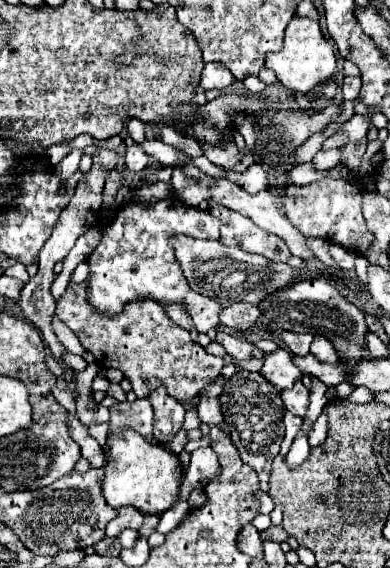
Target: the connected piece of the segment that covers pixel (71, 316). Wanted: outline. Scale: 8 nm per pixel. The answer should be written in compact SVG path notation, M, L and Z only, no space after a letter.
M86 282L70 284L58 300L56 316L80 338L82 346L94 354L100 368L122 370L138 398L146 398L154 388L166 386L176 400L192 400L204 386L220 376L224 366L222 358L206 354L200 344L194 346L190 334L166 316L162 304L150 298L138 300L138 304L128 304L122 316L106 320L106 316L98 316L88 308Z

